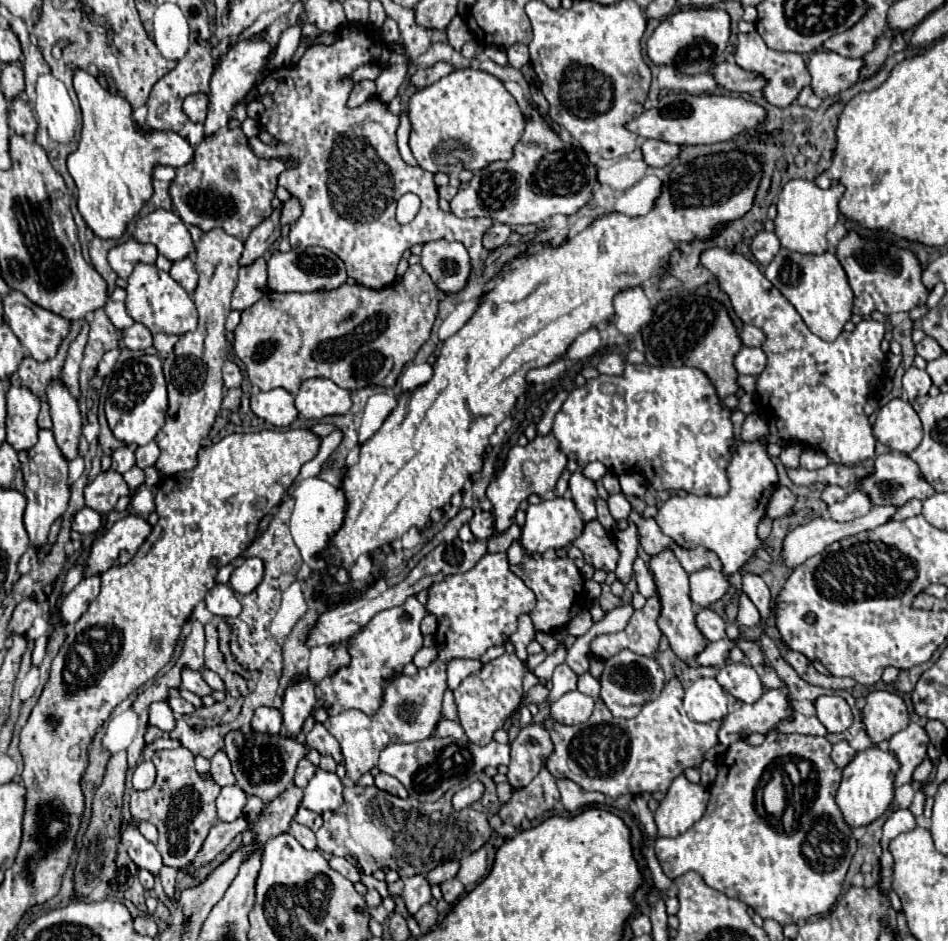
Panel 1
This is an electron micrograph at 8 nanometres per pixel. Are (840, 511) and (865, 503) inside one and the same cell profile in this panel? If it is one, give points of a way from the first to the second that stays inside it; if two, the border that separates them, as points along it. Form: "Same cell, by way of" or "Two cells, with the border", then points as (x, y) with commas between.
Same cell, by way of (853, 503)

